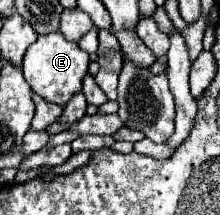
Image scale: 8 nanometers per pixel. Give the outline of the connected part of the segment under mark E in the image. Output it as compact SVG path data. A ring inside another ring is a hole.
M52 32L38 36L38 40L26 50L22 72L26 82L38 96L42 96L48 102L66 106L66 102L74 94L82 92L82 78L88 72L88 64L88 54L76 42L68 42L62 32Z

